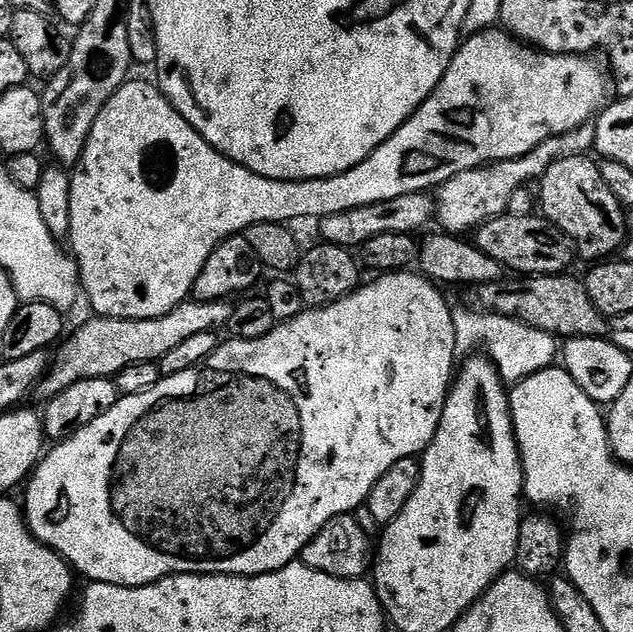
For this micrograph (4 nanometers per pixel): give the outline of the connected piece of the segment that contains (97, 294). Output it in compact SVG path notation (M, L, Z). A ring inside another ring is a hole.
M500 28L484 30L481 34L475 34L473 38L467 39L461 45L446 72L446 76L442 76L436 91L410 115L408 122L402 124L402 128L398 128L398 132L394 132L394 136L387 138L371 156L366 160L362 160L362 164L346 171L345 174L335 174L329 178L311 178L305 182L270 180L266 176L258 176L254 172L250 172L244 166L239 166L234 160L227 158L225 154L219 154L174 109L168 97L160 91L159 85L153 84L151 81L148 83L129 80L118 88L118 92L114 92L114 96L110 96L110 100L102 108L98 120L94 120L94 128L90 132L90 140L86 144L84 155L80 158L79 164L71 171L70 228L68 229L67 241L72 242L70 253L76 259L76 267L80 270L80 285L83 293L86 298L88 294L89 304L96 309L93 311L105 318L157 318L179 306L191 295L192 286L198 280L198 272L202 272L206 260L210 260L210 252L214 252L214 248L218 248L220 242L224 242L227 238L243 235L244 231L249 230L254 224L262 224L263 222L293 224L292 222L298 221L299 218L319 220L326 216L338 216L338 212L350 212L351 209L366 208L370 204L382 204L386 200L398 200L398 196L432 192L460 173L476 170L480 166L487 166L494 162L522 158L530 153L532 149L542 144L548 137L570 133L571 130L591 123L604 109L609 101L608 90L610 94L610 88L609 85L607 88L601 72L591 62L592 60L586 56L543 53L521 42L520 39L513 38L511 34Z

